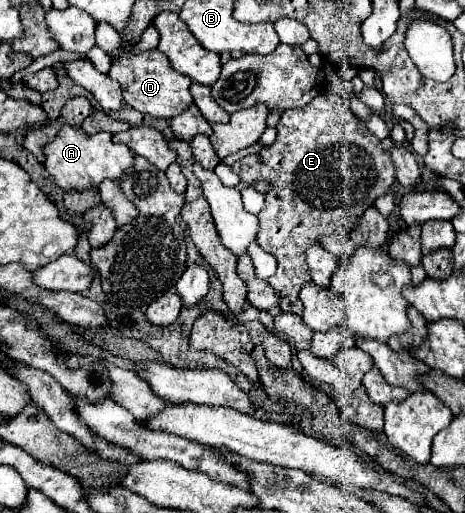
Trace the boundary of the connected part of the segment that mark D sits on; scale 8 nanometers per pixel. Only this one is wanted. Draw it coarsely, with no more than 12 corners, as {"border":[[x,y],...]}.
{"border":[[160,50],[112,56],[128,106],[170,120],[192,80]]}

